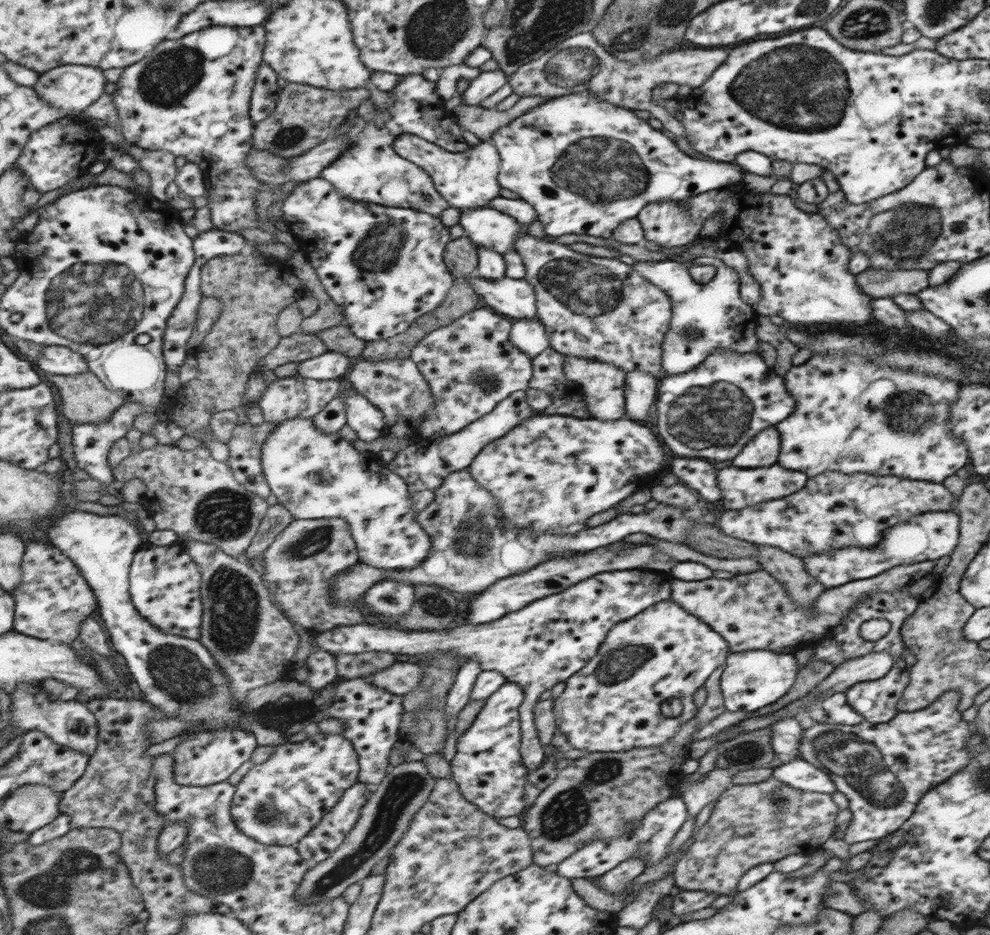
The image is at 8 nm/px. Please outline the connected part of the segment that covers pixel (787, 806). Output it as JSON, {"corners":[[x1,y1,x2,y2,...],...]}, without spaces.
{"corners":[[772,776,764,782,732,785,719,796,708,821,674,868,677,890,706,890,733,896,740,878,764,863,798,854,811,855,834,834,838,806,830,794,796,789]]}

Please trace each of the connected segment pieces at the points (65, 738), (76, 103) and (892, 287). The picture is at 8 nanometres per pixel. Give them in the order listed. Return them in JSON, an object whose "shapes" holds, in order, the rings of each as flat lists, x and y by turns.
{"shapes":[[[44,682,38,684,20,684,16,692,12,692,12,724,16,732,26,733,41,730,52,737,58,744,74,748,78,752,94,754,100,748,100,719,82,699,70,702,56,702,46,692]],[[65,65,41,75,34,88,55,108,81,112,101,100,108,83,103,68]],[[870,267,856,276,860,289,870,297,884,298,900,294,916,295,928,287,926,270,884,270]]]}

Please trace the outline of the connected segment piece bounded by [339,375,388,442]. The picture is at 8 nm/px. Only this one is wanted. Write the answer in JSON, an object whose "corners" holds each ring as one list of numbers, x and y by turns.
{"corners":[[348,375,342,377,339,396,346,397,348,401,348,424,356,431,360,440,372,442,387,431,384,413,353,388]]}

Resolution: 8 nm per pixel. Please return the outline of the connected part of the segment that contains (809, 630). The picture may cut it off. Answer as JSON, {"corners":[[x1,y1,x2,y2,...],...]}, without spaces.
{"corners":[[936,561,896,566,878,577,853,581,847,585,827,589,812,607,804,610,787,596,778,579,763,568,750,574,734,575,729,580,707,578,704,581,685,582,675,578,672,584,673,601,680,607,703,619,730,643,732,653,748,650,771,650,780,654,784,647,809,646,812,640,830,636,836,625,857,602,868,593,893,592,916,583,932,572]]}

